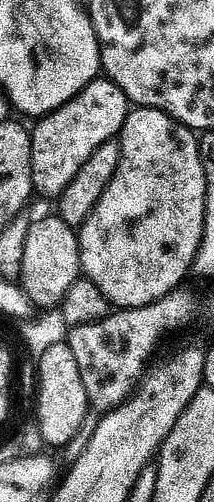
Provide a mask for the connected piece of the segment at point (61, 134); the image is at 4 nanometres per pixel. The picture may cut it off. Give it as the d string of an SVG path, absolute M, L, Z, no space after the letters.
M97 77L66 105L44 116L31 128L32 186L44 195L58 197L74 181L78 169L90 161L94 149L117 138L126 125L130 100L127 93L107 77Z

